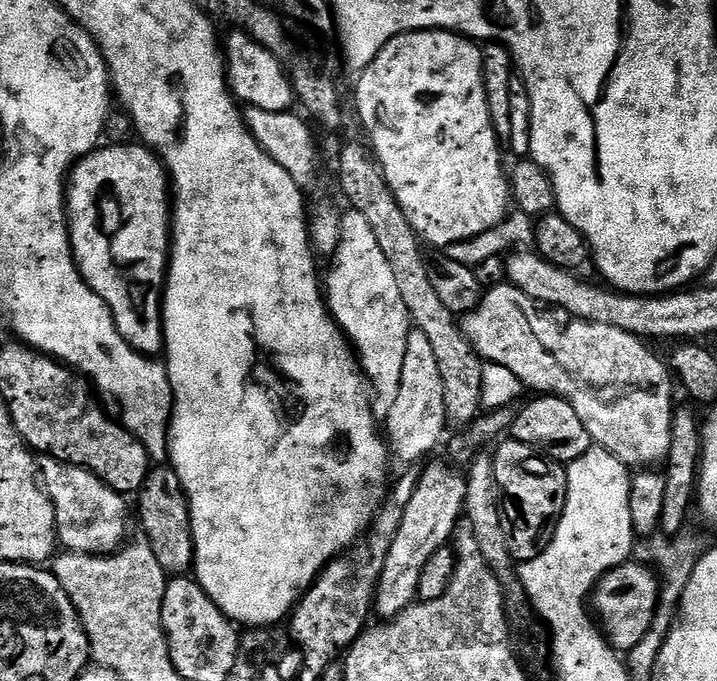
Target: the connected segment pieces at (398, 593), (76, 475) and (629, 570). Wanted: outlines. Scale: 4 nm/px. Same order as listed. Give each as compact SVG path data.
M448 462L441 463L432 464L421 471L418 486L404 511L402 526L398 526L394 542L390 542L390 554L386 558L386 566L382 566L374 597L374 612L380 615L381 621L393 620L402 614L402 610L417 603L418 578L422 578L426 562L430 562L435 551L444 548L461 527L465 515L466 476L459 467L453 467Z
M44 456L38 464L38 475L44 493L50 498L56 515L56 538L67 551L107 554L125 543L128 532L128 504L121 493L92 472Z
M619 564L606 573L596 584L590 604L601 632L608 639L608 645L621 654L627 654L634 646L638 646L652 625L659 597L660 581L655 571L646 564Z

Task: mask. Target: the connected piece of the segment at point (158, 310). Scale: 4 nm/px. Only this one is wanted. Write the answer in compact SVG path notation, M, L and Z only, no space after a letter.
M132 142L126 144L113 144L109 143L108 148L105 146L97 147L96 151L92 152L89 156L83 156L81 160L76 161L70 169L70 175L66 180L66 215L68 217L68 237L72 240L72 257L76 259L76 266L80 270L80 277L88 283L94 290L94 294L98 294L98 298L102 298L102 302L106 302L106 306L110 310L110 314L116 323L118 334L122 334L124 341L131 346L136 352L143 352L144 355L155 357L157 353L164 347L164 330L162 327L162 301L164 298L164 281L168 279L168 257L170 255L170 181L168 179L168 169L164 167L160 157L152 151L151 148L145 146L140 142Z

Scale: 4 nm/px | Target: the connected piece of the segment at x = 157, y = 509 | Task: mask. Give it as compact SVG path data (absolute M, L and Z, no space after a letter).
M171 466L153 467L139 490L138 499L143 539L147 540L150 550L154 550L154 558L158 558L158 566L162 566L164 575L173 578L191 573L194 568L192 515L178 474Z

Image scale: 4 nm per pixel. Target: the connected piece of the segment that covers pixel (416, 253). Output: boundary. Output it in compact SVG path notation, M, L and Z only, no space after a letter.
M363 139L360 140L350 141L341 150L340 161L336 164L340 188L348 199L347 207L366 217L368 224L374 229L374 238L378 238L378 246L382 246L386 259L390 261L394 278L398 281L398 290L402 294L402 302L406 302L406 310L414 328L426 334L430 340L443 382L447 419L451 423L456 422L458 426L468 425L482 412L483 361L472 343L465 338L464 329L457 317L446 310L442 298L438 298L434 285L430 283L428 260L424 256L422 241L410 226L398 198L394 198L384 172L380 169L380 161L376 159L371 147Z

